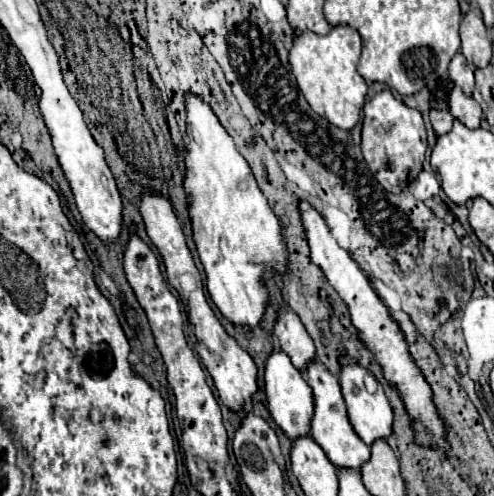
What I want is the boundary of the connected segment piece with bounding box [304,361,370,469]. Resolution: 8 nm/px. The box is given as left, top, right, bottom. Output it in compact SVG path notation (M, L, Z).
M318 361L310 363L304 377L314 391L314 417L312 417L312 431L310 431L312 439L324 449L326 457L332 461L336 469L362 469L362 465L370 459L370 447L366 447L362 439L358 439L354 427L350 425L336 377L328 373L328 369L322 367L322 363Z

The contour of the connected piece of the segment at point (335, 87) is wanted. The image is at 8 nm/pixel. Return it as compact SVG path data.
M346 25L334 27L328 35L316 35L312 31L304 31L290 49L290 67L296 73L298 89L304 93L308 105L314 113L324 117L328 123L338 129L350 131L362 113L366 101L366 83L358 73L362 41L358 31Z

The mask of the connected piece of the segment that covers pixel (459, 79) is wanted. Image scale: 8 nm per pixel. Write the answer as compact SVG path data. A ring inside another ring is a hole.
M456 53L450 61L450 79L466 93L472 95L474 91L474 67L470 67L470 63L466 63L462 53Z

